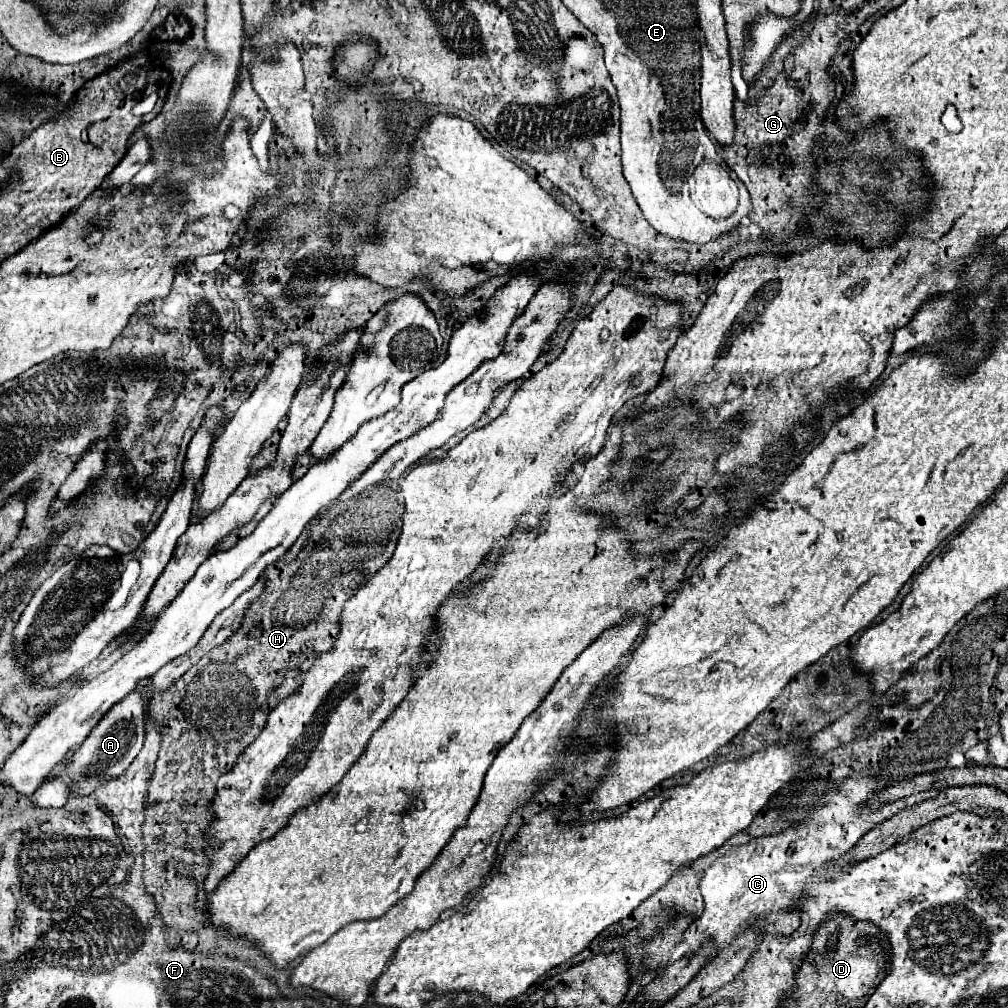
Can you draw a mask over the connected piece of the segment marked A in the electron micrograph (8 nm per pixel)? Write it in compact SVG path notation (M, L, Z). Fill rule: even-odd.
M129 693L125 699L121 699L117 705L113 705L113 709L109 709L109 713L101 719L101 723L93 729L93 733L89 733L89 737L81 743L81 747L73 755L69 769L63 773L63 777L37 789L37 793L33 795L35 805L61 807L63 793L65 793L63 783L67 783L69 779L77 781L81 787L81 793L87 795L95 787L99 787L99 781L121 775L129 767L129 763L137 757L137 753L141 751L143 739L145 739L145 701L137 693Z

